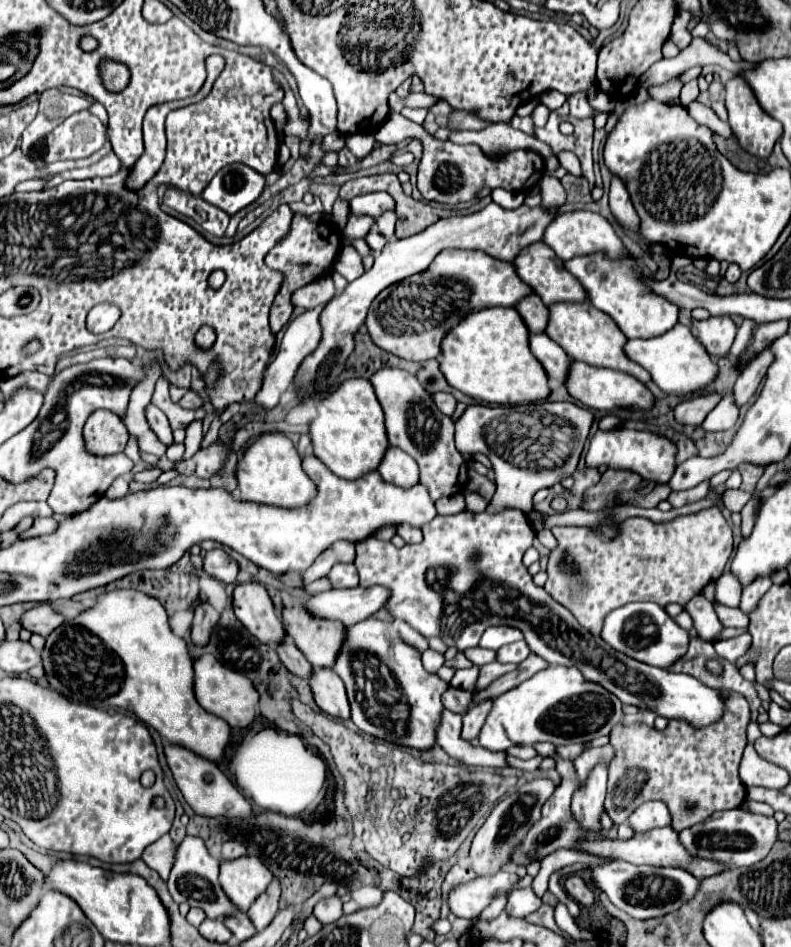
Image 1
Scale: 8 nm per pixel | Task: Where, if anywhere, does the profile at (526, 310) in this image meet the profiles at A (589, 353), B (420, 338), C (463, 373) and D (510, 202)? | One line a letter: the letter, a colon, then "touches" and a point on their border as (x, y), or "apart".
A: touches (547, 318)
B: touches (522, 298)
C: touches (522, 319)
D: apart

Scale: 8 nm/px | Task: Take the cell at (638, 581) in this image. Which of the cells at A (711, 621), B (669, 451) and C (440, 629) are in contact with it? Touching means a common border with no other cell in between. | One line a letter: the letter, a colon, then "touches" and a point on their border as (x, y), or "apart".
A: touches (691, 599)
B: apart
C: touches (570, 611)

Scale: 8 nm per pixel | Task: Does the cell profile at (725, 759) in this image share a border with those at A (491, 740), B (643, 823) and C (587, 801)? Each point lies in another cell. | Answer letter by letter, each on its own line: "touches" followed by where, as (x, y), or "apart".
A: touches (614, 726)
B: touches (654, 800)
C: touches (606, 787)

